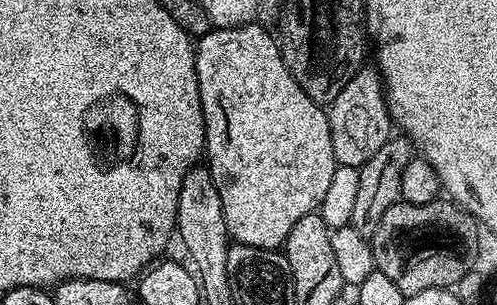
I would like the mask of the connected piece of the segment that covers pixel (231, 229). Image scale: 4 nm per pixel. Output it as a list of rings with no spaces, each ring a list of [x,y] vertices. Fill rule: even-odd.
[[[242,24],[239,28],[215,27],[197,41],[194,49],[194,61],[200,86],[200,102],[204,110],[204,126],[206,127],[204,160],[211,172],[212,181],[215,182],[216,189],[220,192],[229,239],[248,246],[278,250],[285,245],[292,226],[296,226],[296,222],[300,222],[300,218],[304,218],[304,214],[317,212],[323,207],[322,199],[329,194],[330,187],[334,184],[336,163],[333,156],[332,134],[329,133],[327,109],[323,105],[312,102],[312,98],[308,98],[308,94],[304,94],[304,90],[300,90],[296,78],[292,78],[292,74],[284,62],[279,41],[271,33],[270,37],[265,32],[266,30],[260,24]]]

